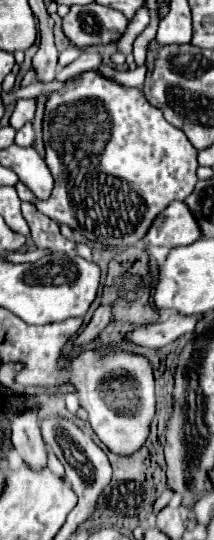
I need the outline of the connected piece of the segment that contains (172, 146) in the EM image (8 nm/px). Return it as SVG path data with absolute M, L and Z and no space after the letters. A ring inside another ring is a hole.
M96 68L66 80L62 90L48 96L42 120L42 136L45 162L55 181L52 196L45 201L36 200L32 190L18 182L16 190L20 200L34 202L37 210L48 218L70 226L92 242L106 246L126 248L138 244L152 226L154 216L158 216L170 202L186 200L198 180L198 150L190 144L186 134L166 122L162 112L144 98L140 88L126 88L100 74Z

